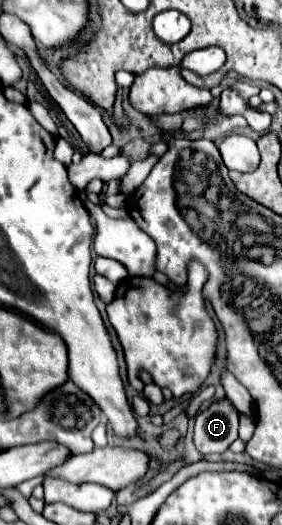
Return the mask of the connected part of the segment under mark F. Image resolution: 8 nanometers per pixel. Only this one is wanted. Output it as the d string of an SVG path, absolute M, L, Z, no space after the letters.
M213 401L195 415L193 443L201 455L221 455L237 439L237 427L237 409L229 401Z

